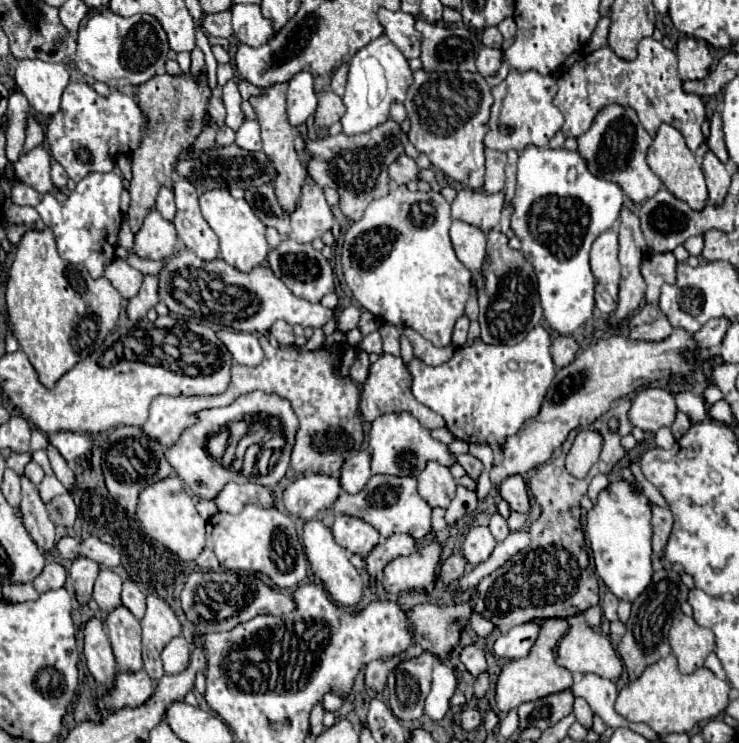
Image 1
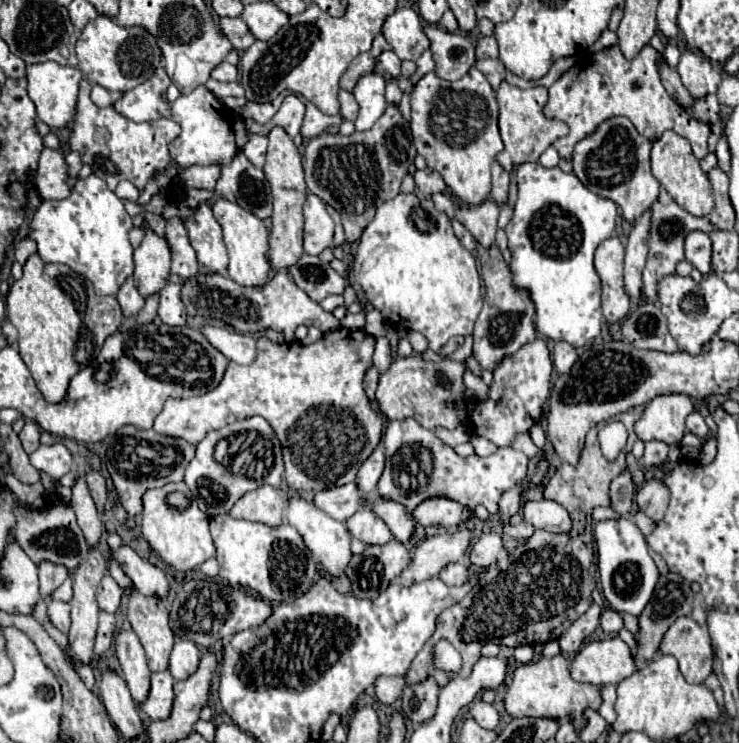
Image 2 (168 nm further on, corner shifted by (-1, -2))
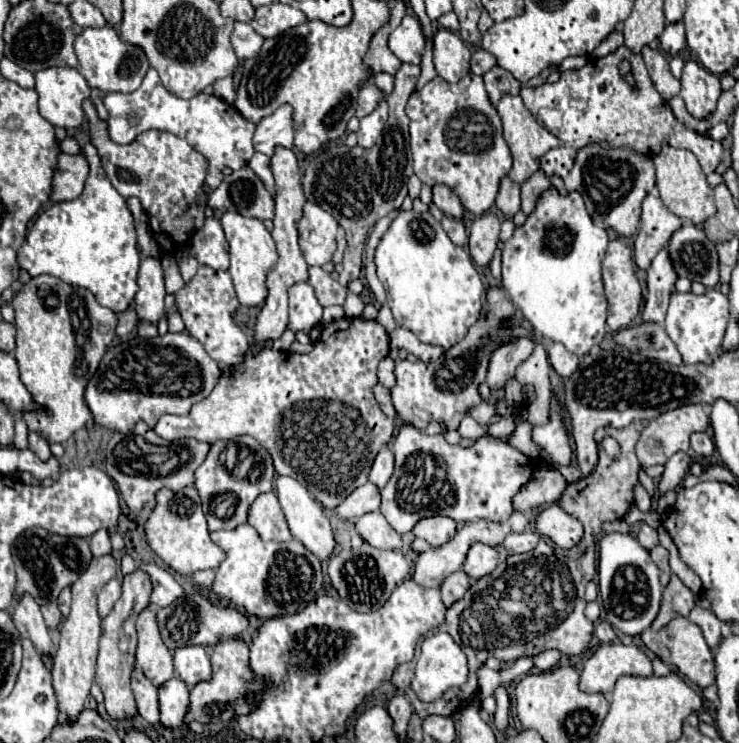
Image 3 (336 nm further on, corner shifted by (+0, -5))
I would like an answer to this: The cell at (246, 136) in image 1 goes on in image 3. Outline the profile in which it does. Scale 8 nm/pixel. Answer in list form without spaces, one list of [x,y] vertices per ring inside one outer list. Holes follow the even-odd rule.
[[[255,153],[255,155],[251,157],[251,161],[249,161],[249,167],[251,167],[251,169],[255,171],[255,175],[263,181],[265,189],[267,189],[271,195],[275,195],[275,181],[273,181],[269,157],[263,155],[263,153]]]

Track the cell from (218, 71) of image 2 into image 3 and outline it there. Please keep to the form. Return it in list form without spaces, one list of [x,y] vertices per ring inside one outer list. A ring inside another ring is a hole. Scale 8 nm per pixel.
[[[223,77],[223,79],[217,79],[213,83],[213,89],[215,89],[215,95],[221,97],[225,103],[233,103],[235,101],[235,89],[233,89],[233,81],[231,77]]]

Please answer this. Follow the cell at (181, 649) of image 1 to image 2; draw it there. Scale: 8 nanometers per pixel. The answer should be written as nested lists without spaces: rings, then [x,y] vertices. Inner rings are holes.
[[[180,638],[172,648],[168,670],[170,674],[174,674],[176,680],[186,680],[190,674],[196,672],[198,662],[200,662],[200,652],[196,644],[186,638]]]

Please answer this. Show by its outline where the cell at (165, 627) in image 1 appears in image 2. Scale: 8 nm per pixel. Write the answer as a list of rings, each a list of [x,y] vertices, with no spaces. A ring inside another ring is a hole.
[[[132,592],[128,600],[128,620],[146,650],[150,670],[166,670],[174,644],[174,632],[170,628],[170,612],[164,602],[154,596]]]

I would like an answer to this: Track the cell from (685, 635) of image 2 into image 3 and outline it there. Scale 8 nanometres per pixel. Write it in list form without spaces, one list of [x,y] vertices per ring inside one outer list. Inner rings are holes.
[[[677,617],[673,619],[667,627],[663,627],[661,631],[643,631],[641,641],[645,643],[647,649],[651,649],[663,663],[673,665],[679,673],[683,673],[687,679],[691,679],[695,685],[699,687],[709,687],[715,683],[715,665],[713,665],[713,655],[703,639],[701,629],[691,623],[685,617]]]

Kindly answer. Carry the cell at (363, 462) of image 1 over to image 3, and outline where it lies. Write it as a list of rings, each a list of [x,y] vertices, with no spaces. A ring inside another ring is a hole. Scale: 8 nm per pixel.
[[[383,447],[375,457],[375,463],[373,463],[371,473],[369,473],[369,481],[375,483],[379,489],[383,489],[387,485],[389,477],[393,475],[393,467],[395,467],[393,451],[389,447]]]

